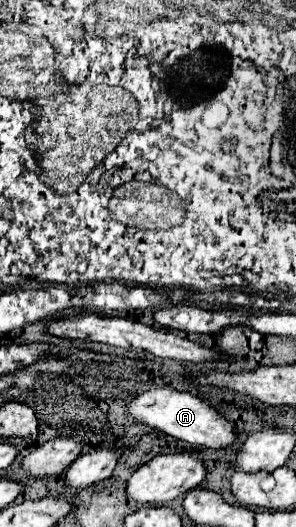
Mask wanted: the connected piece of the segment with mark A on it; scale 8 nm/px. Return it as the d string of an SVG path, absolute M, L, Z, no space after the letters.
M151 388L135 398L129 400L125 412L137 422L151 426L163 434L169 434L177 440L189 442L193 446L205 446L205 448L225 448L235 442L235 428L233 424L223 418L215 408L211 408L207 402L197 398L189 392L177 392L171 388Z

